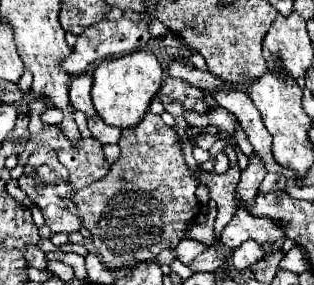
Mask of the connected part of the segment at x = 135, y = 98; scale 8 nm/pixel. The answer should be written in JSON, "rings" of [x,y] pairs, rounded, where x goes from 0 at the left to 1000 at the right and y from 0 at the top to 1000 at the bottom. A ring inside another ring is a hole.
{"rings":[[[430,175],[417,189],[334,211],[303,239],[303,260],[296,260],[290,330],[296,330],[303,386],[347,442],[424,449],[475,379],[481,351],[500,337],[513,295],[519,295],[519,246],[494,189],[475,175]]]}

